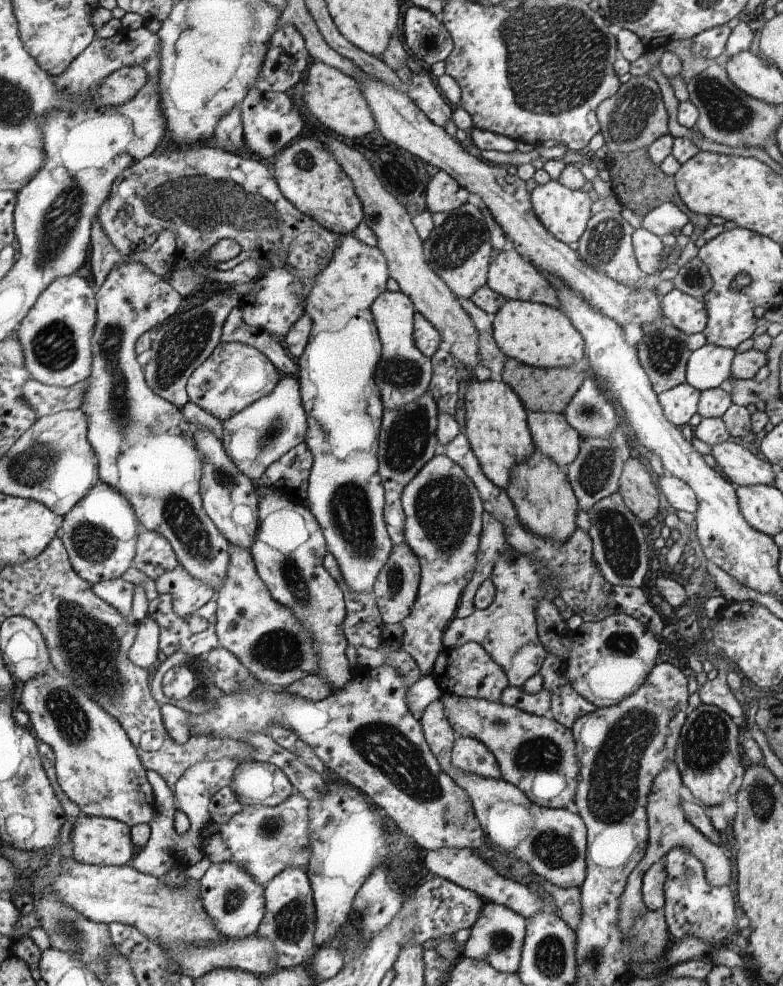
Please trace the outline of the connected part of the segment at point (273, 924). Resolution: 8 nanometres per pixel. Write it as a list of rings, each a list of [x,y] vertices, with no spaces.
[[[288,867],[265,886],[266,910],[257,930],[275,946],[277,966],[291,969],[309,963],[316,952],[314,929],[316,926],[314,891],[310,876],[300,867]]]

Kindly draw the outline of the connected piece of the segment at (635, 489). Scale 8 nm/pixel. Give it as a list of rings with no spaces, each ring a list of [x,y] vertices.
[[[634,455],[623,466],[621,484],[618,492],[625,505],[643,523],[658,512],[658,490],[650,476],[650,470],[642,464],[638,455]]]

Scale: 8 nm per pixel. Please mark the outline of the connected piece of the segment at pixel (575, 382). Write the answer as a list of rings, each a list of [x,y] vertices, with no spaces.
[[[509,358],[499,378],[507,382],[512,390],[519,395],[528,412],[541,411],[542,413],[562,414],[588,375],[589,372],[576,372],[576,369],[572,367],[547,369],[528,366],[527,363]]]

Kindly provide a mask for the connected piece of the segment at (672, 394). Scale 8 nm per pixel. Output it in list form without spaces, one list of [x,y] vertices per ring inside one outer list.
[[[684,382],[660,393],[660,402],[664,414],[676,426],[688,424],[688,420],[696,414],[700,391]]]

